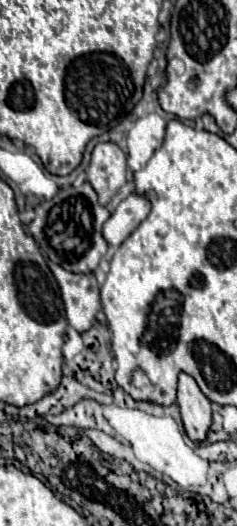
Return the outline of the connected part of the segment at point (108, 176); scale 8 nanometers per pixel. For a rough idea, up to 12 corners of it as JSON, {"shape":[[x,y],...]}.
{"shape":[[98,143],[86,181],[108,205],[126,183],[126,155]]}

